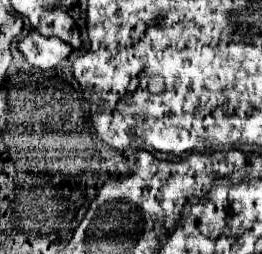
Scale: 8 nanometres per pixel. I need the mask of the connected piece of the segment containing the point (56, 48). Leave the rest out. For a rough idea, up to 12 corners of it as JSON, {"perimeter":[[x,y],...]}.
{"perimeter":[[31,30],[19,42],[35,68],[49,70],[71,54],[59,38]]}

